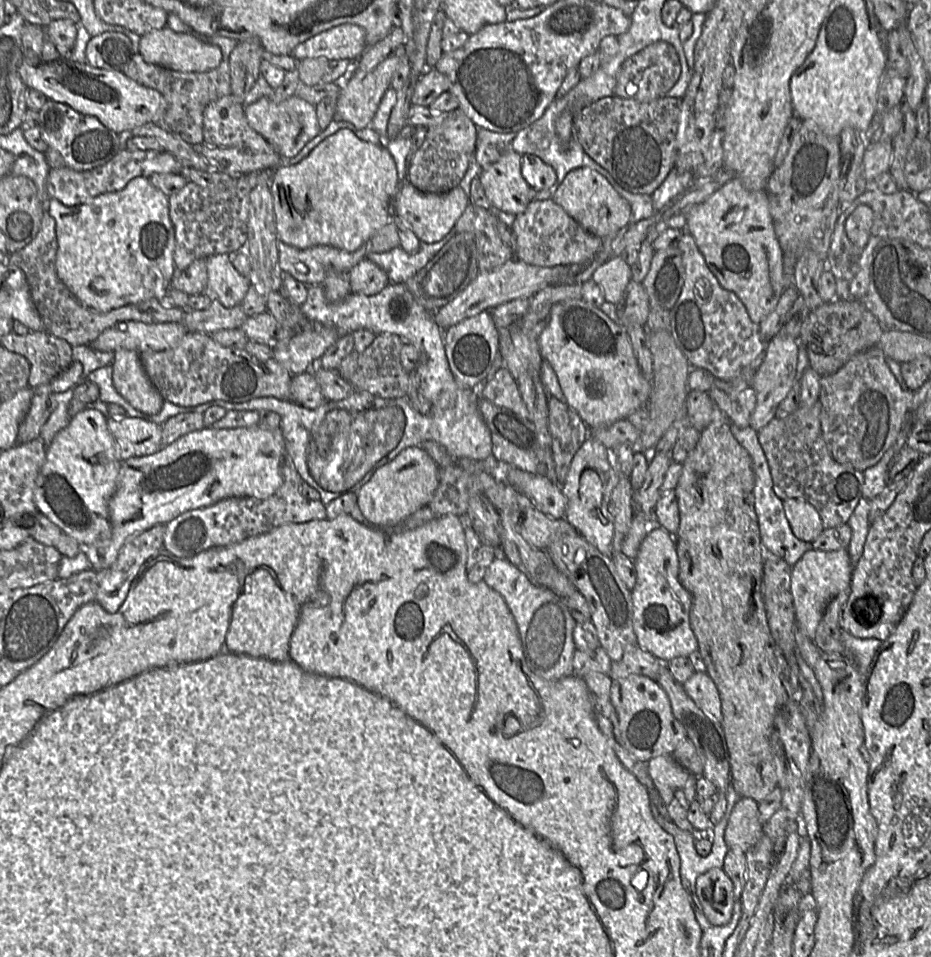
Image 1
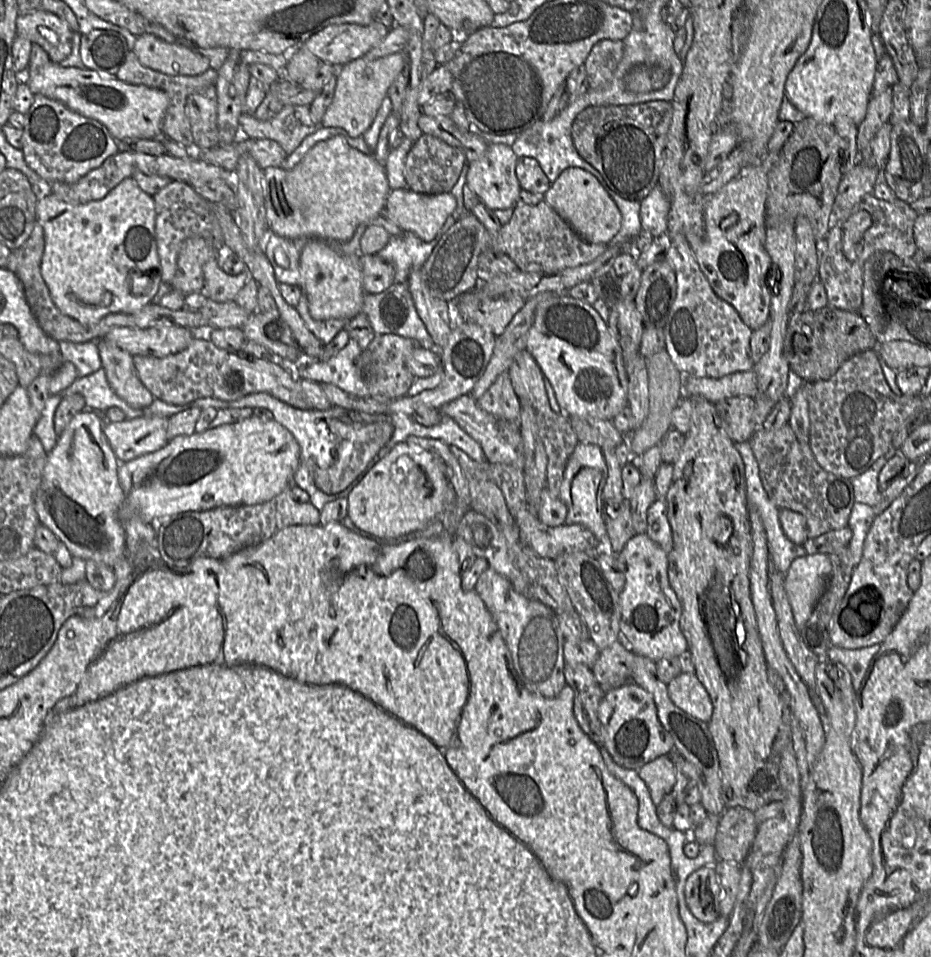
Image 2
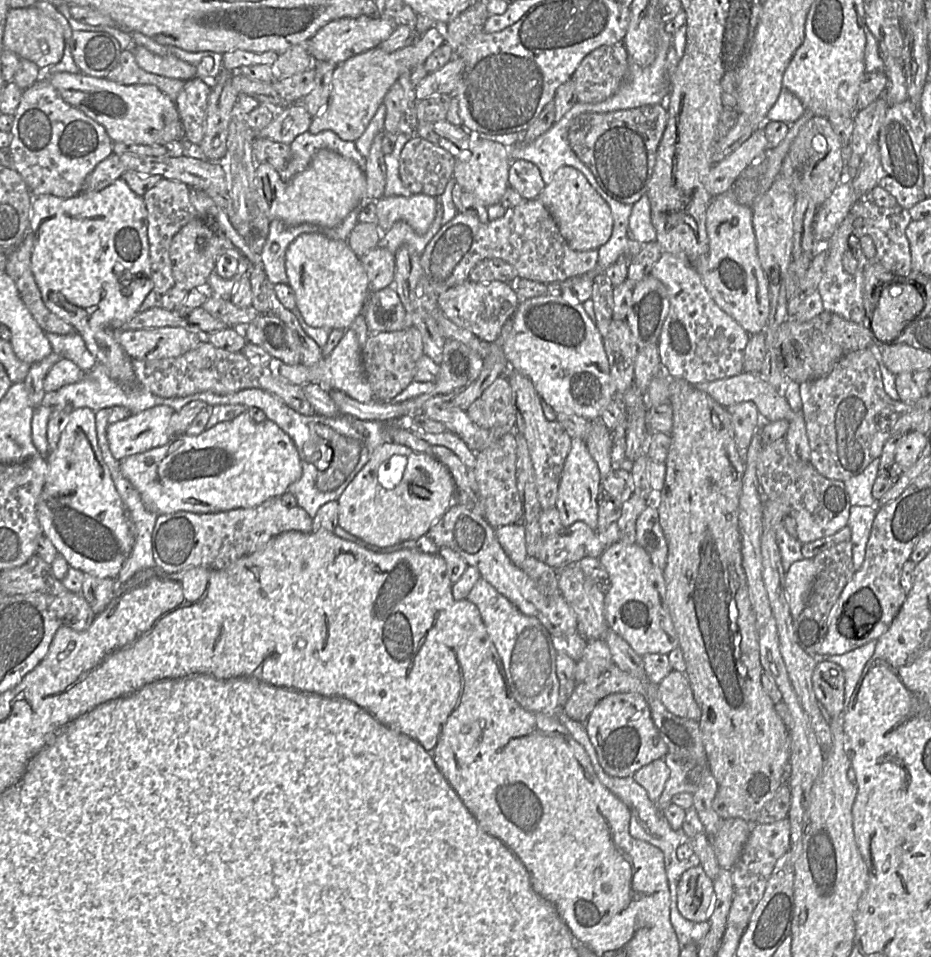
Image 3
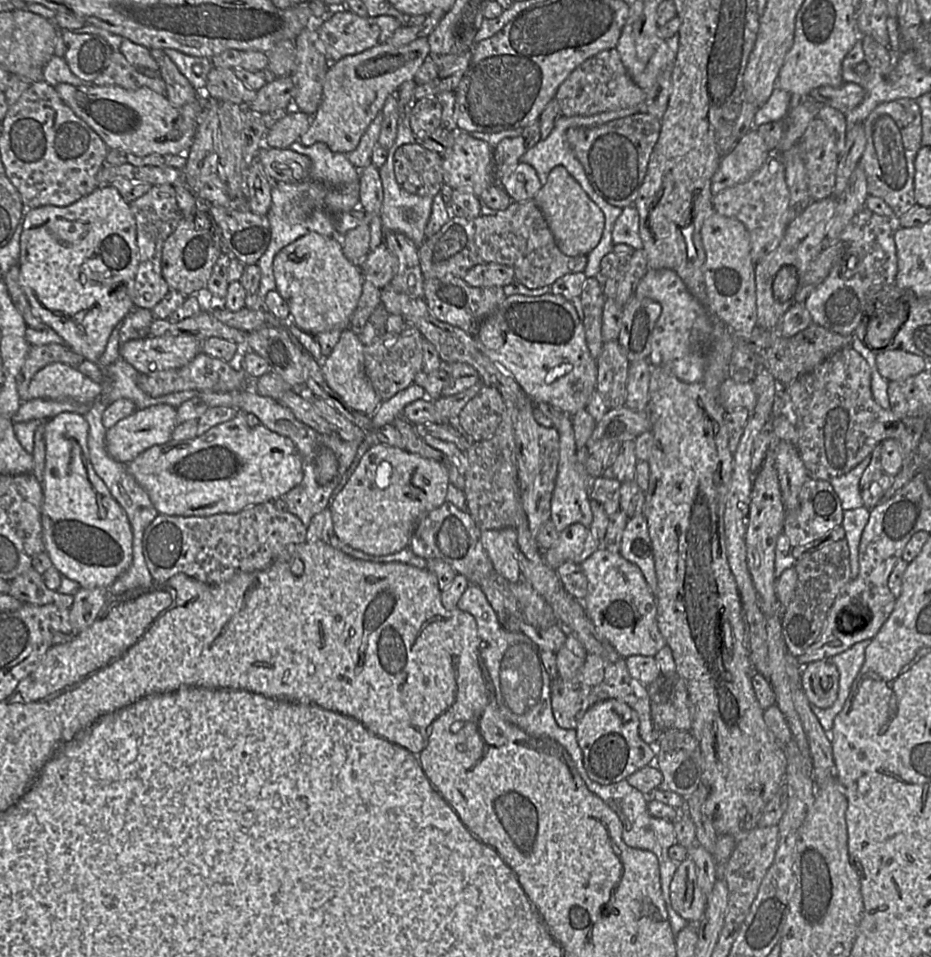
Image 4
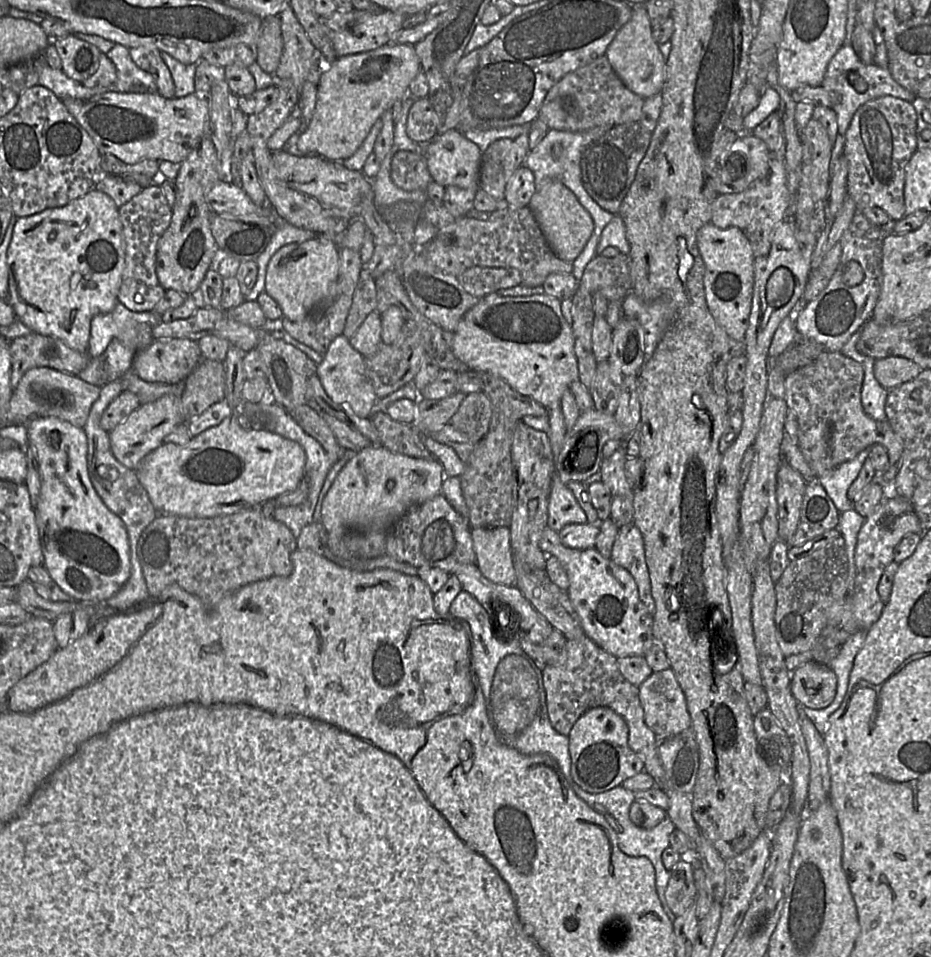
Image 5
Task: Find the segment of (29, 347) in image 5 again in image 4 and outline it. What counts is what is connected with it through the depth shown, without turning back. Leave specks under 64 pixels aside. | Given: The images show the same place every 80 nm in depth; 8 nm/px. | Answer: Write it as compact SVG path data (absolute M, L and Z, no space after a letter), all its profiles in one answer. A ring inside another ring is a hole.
M51 343L30 346L24 364L16 376L16 388L21 401L29 401L29 383L33 376L43 367L60 362L77 368L83 360L82 356L73 352L66 345Z

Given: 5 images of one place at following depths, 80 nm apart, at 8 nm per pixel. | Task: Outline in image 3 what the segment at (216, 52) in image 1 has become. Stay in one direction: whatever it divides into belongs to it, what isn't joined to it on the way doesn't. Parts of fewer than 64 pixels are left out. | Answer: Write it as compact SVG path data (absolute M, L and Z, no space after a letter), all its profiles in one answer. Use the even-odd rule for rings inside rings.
M133 46L136 62L143 70L163 77L187 81L197 74L197 66L180 60L174 55L157 55L143 46Z

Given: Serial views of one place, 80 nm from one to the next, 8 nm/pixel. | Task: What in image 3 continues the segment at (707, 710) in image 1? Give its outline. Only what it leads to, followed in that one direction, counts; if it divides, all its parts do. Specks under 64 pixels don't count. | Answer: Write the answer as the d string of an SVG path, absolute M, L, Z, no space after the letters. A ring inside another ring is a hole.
M672 670L657 684L657 691L661 702L672 714L697 721L700 719L701 709L684 672Z

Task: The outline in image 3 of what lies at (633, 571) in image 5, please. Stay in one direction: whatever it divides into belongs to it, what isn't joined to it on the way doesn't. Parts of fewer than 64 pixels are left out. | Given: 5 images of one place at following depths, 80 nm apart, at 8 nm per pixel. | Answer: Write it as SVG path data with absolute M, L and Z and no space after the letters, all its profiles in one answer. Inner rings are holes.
M648 505L639 515L634 542L647 551L654 565L663 570L666 565L668 546L656 505Z

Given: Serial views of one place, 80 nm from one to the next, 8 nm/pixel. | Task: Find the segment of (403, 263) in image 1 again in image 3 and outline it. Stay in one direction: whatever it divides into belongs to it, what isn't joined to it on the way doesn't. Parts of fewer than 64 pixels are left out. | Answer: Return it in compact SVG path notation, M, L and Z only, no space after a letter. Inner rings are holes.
M438 203L435 220L427 233L420 235L406 222L398 221L383 234L378 246L384 247L395 254L401 246L405 245L413 249L420 256L427 244L441 228L440 220L441 208Z

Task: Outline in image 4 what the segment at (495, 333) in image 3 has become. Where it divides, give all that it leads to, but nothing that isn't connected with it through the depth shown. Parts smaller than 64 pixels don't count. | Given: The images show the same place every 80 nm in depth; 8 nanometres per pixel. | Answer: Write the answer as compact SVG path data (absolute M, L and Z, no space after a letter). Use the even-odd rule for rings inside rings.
M454 276L425 279L424 296L431 314L438 320L456 326L468 333L476 333L480 323L508 296L503 287L473 287Z

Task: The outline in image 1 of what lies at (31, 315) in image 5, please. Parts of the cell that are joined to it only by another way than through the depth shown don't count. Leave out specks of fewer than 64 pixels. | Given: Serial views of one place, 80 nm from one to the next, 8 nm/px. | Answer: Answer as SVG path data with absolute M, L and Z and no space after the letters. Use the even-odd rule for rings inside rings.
M147 177L133 178L119 191L99 195L98 197L76 206L66 206L60 201L51 198L46 212L54 218L56 223L55 231L58 248L55 259L55 269L57 276L71 293L85 306L99 312L108 312L129 304L137 304L152 298L160 298L171 288L171 281L175 269L173 261L175 233L169 218L169 197L154 187ZM116 350L111 366L115 389L132 407L149 416L160 412L165 400L148 378L137 352Z

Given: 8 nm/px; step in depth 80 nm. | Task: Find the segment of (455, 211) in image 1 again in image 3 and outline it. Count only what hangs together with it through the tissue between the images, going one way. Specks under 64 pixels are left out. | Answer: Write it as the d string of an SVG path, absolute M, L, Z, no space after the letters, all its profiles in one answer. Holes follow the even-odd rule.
M427 195L382 197L375 202L377 225L384 234L394 223L404 221L423 235L435 220L437 204L436 197Z

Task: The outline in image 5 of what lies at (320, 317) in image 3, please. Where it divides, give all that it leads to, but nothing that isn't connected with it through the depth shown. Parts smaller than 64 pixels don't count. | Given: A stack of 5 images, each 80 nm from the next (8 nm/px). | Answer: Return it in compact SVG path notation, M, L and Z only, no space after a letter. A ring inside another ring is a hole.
M313 238L280 248L270 259L264 292L280 306L284 317L301 321L311 315L327 296L339 272L339 246L328 238Z

